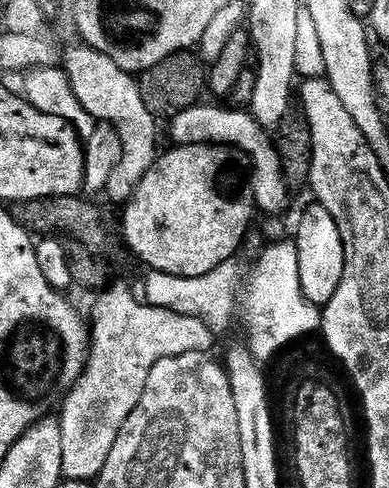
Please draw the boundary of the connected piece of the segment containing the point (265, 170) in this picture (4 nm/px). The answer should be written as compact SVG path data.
M199 103L188 111L180 111L169 122L170 137L175 146L179 145L225 145L239 154L250 156L250 165L254 174L249 174L248 181L254 191L254 203L266 215L281 214L286 205L288 186L282 174L282 161L278 157L278 150L272 144L261 125L254 120L249 112L238 107L221 109L218 105Z

